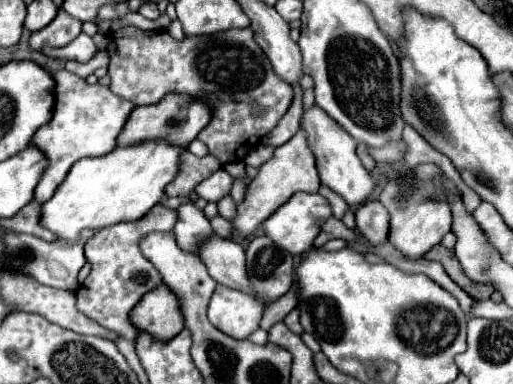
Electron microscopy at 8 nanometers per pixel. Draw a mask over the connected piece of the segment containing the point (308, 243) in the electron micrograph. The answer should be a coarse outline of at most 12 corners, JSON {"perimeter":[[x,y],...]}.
{"perimeter":[[296,193],[264,221],[292,255],[314,247],[332,209],[322,195]]}

